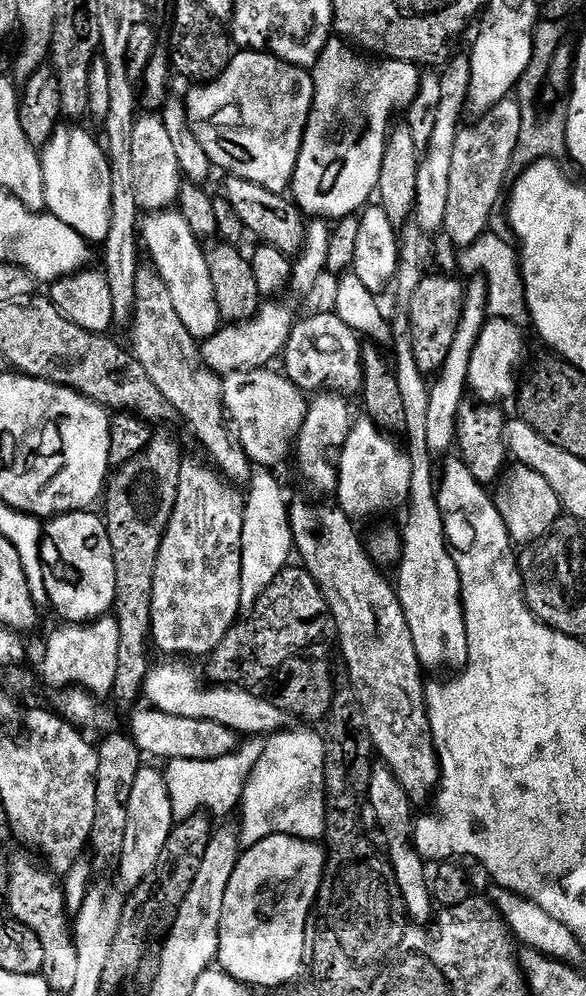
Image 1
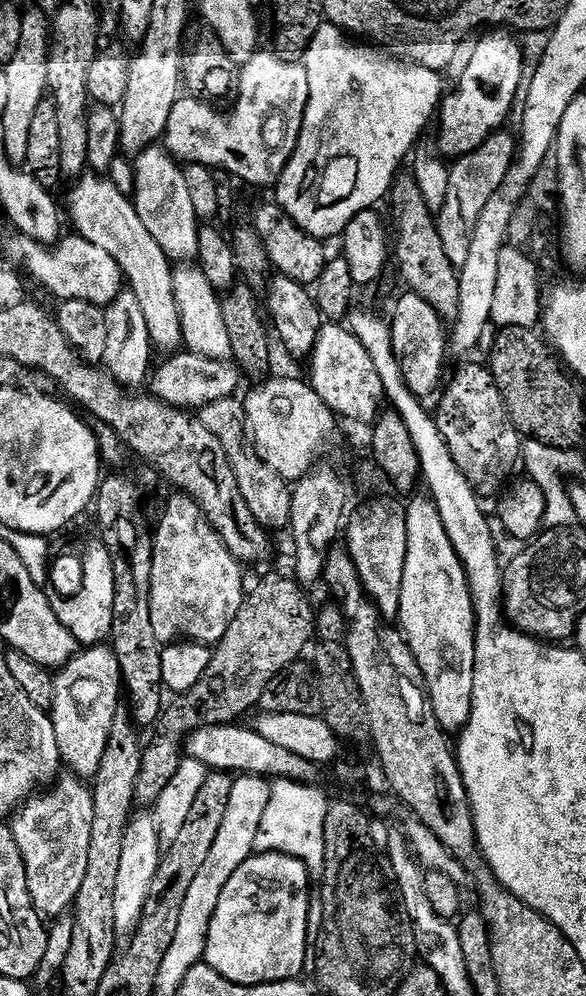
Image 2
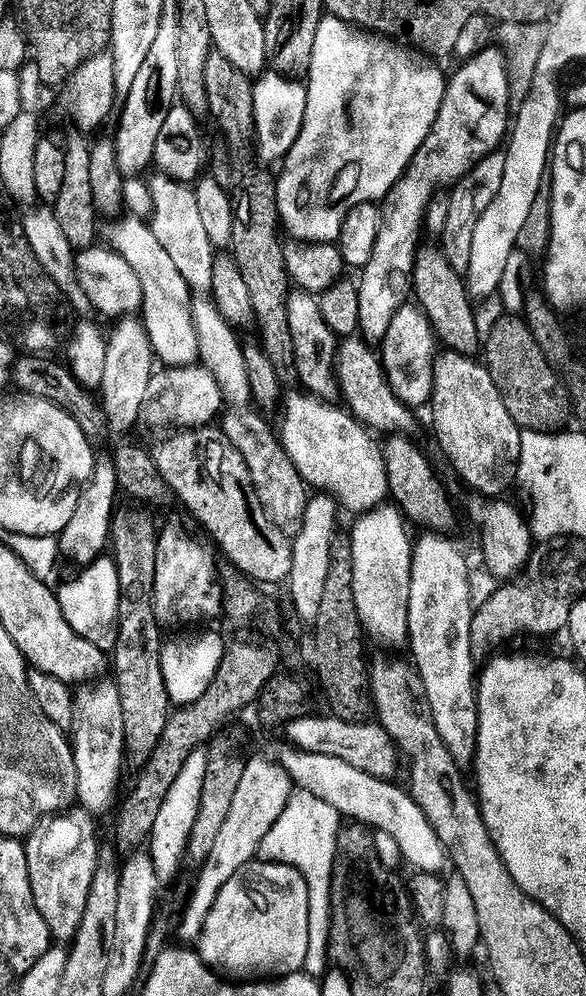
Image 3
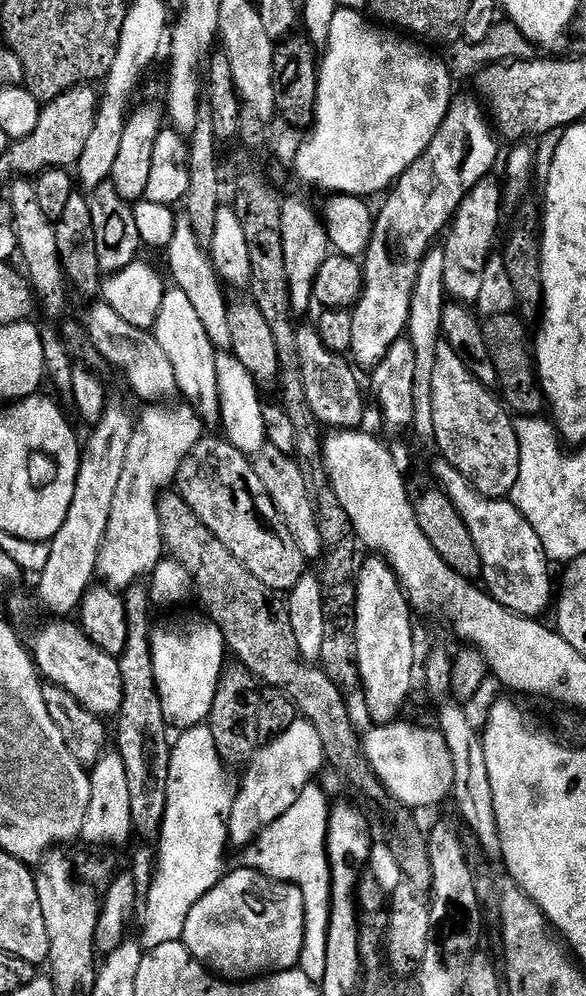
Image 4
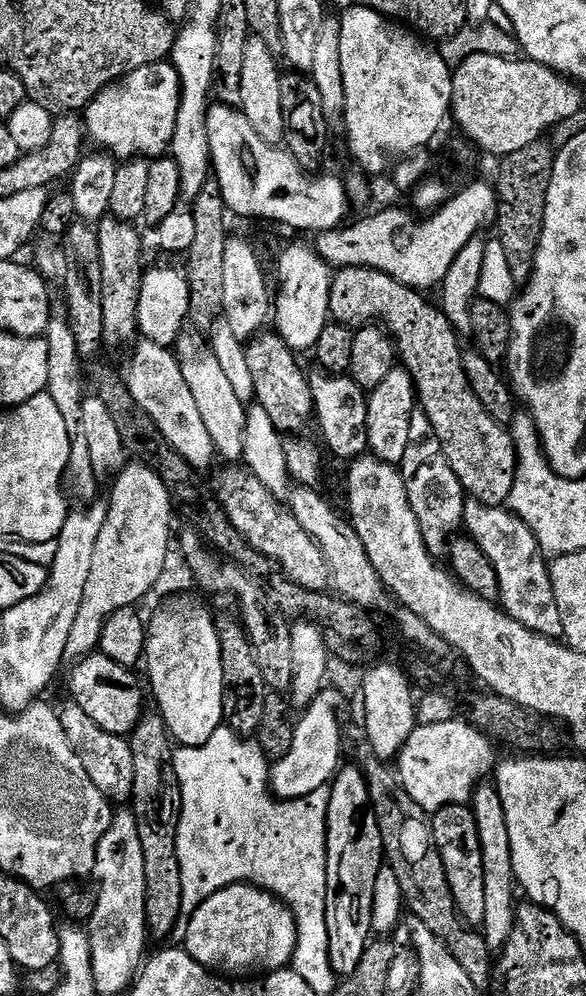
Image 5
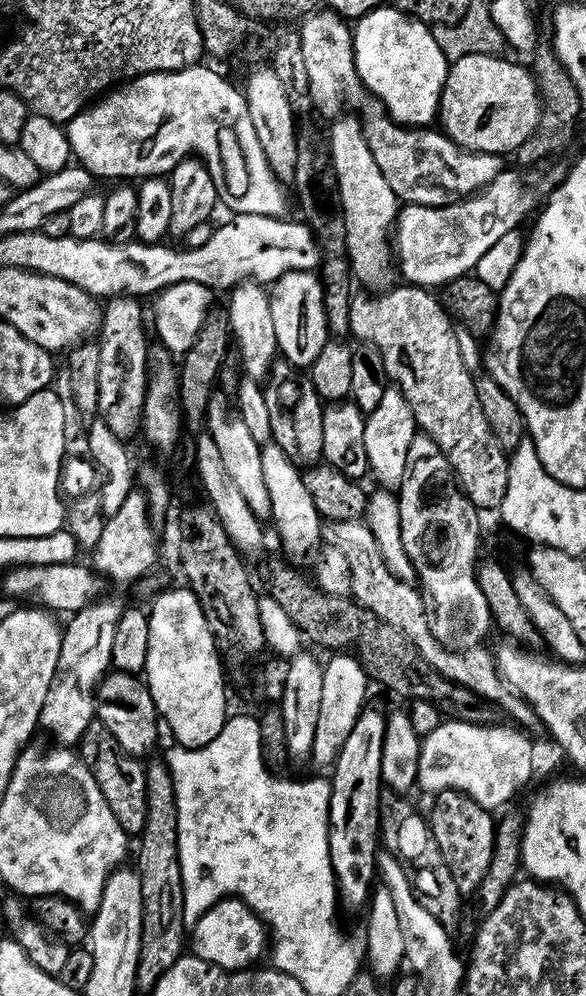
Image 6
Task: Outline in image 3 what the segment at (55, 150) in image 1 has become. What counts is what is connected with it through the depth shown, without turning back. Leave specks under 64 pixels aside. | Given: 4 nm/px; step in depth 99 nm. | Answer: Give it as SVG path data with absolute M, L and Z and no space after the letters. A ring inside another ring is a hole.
M121 219L111 228L112 241L110 247L138 274L138 282L142 282L142 294L144 295L144 307L142 319L144 329L150 334L152 350L161 365L169 368L190 368L200 359L198 350L198 330L194 326L194 314L192 306L194 293L188 287L186 278L176 269L170 254L166 254L162 242L154 238L151 227L140 220Z

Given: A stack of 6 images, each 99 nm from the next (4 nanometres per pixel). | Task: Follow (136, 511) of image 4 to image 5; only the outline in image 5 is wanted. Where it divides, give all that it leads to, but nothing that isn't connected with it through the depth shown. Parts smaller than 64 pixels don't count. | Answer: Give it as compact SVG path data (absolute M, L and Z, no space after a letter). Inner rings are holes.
M128 462L120 469L115 480L112 497L107 497L106 500L108 513L106 522L102 526L102 534L98 534L98 542L94 542L94 559L90 566L90 578L86 581L86 594L82 594L82 602L78 606L78 618L74 618L74 626L70 629L67 655L72 658L93 655L99 649L106 621L118 610L139 605L139 600L147 594L148 588L154 587L159 582L160 575L168 564L168 543L171 540L173 543L174 540L172 495L166 490L156 469L143 462Z

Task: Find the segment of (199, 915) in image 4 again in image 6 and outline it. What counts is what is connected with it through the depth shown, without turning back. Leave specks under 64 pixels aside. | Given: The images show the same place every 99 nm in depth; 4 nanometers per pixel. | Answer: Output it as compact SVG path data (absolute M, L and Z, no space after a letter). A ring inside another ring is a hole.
M225 898L217 903L193 927L193 955L228 971L251 969L268 950L267 925L240 898Z

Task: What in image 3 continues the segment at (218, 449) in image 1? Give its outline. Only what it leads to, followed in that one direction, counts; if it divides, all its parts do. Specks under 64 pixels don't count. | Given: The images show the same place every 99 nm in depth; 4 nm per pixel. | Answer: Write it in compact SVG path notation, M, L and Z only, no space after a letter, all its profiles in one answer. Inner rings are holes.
M232 410L229 411L229 413L228 417L226 417L227 415L223 417L223 420L225 420L224 424L222 423L222 431L226 434L226 438L230 438L230 442L238 450L238 454L242 454L242 458L250 470L250 478L254 482L254 490L266 510L272 527L282 530L282 534L286 534L289 538L295 538L302 530L304 519L306 518L306 506L310 499L310 489L308 485L304 483L303 478L298 474L294 462L290 462L284 445L280 442L279 435L274 431L274 428L271 428L271 426L264 421L267 419L265 419L259 411Z

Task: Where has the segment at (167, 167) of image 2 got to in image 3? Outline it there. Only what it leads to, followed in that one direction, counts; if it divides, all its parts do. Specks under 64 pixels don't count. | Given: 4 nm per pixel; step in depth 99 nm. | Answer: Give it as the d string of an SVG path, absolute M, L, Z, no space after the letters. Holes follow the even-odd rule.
M156 174L152 180L152 220L150 227L154 238L162 242L166 254L170 254L174 266L182 278L186 278L188 287L196 294L208 294L214 282L214 262L218 252L212 247L209 236L202 223L198 210L198 198L187 184L179 184L163 174Z

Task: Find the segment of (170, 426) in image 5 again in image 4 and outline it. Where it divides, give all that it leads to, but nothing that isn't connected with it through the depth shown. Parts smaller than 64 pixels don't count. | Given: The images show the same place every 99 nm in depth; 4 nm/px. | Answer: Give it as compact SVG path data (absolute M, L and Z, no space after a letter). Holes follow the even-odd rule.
M96 303L88 312L86 327L94 346L98 346L98 354L102 354L102 358L106 358L113 369L121 368L124 371L124 376L138 399L148 400L144 402L152 406L171 401L171 396L175 397L178 392L174 366L170 366L170 358L166 358L162 346L158 346L155 335L138 326L130 326L130 322L122 322L122 317L114 314L110 305Z

